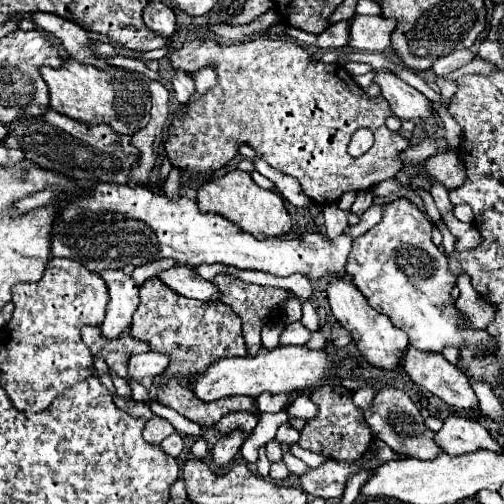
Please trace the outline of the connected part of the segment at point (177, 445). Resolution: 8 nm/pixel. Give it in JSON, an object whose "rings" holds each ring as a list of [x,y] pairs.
{"rings":[[[173,433],[173,435],[169,435],[167,439],[163,439],[161,449],[163,449],[167,455],[171,455],[171,457],[179,457],[181,451],[183,451],[183,439],[181,439],[181,435],[179,435],[179,433]]]}

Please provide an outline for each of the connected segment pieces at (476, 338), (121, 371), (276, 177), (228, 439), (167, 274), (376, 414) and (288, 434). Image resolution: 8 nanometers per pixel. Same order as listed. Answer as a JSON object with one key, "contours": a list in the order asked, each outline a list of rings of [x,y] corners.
{"contours":[[[[397,199],[387,205],[383,219],[373,229],[355,239],[355,249],[351,249],[349,253],[345,271],[353,277],[357,289],[365,295],[369,305],[375,311],[387,315],[395,327],[403,329],[409,335],[409,345],[427,353],[441,353],[445,347],[465,349],[473,345],[479,347],[481,353],[491,357],[497,353],[499,345],[485,329],[469,327],[467,317],[455,307],[455,299],[451,297],[451,289],[455,287],[455,275],[449,269],[449,259],[431,241],[431,229],[431,219],[423,211],[419,211],[417,205],[413,205],[409,199]]],[[[83,327],[81,337],[89,345],[89,349],[99,359],[103,359],[109,365],[109,369],[113,373],[117,373],[119,377],[127,377],[127,361],[129,361],[131,355],[149,351],[147,343],[135,341],[129,333],[125,333],[123,337],[115,339],[115,341],[107,341],[107,339],[101,337],[99,327]]],[[[259,155],[253,159],[253,163],[255,163],[255,171],[259,171],[259,173],[265,175],[267,179],[271,179],[271,181],[277,185],[277,191],[279,191],[291,205],[295,205],[295,207],[309,207],[309,205],[311,205],[311,199],[301,191],[299,183],[297,183],[293,177],[275,171],[275,169],[269,167]]],[[[239,429],[237,431],[231,431],[229,435],[221,437],[217,441],[217,445],[211,449],[211,461],[217,465],[217,467],[229,467],[229,463],[233,461],[233,457],[239,453],[243,441],[247,439],[245,433],[241,433]]],[[[175,265],[175,267],[159,273],[157,277],[167,287],[171,287],[175,293],[179,293],[183,297],[219,303],[219,289],[215,289],[213,281],[207,281],[207,279],[199,277],[191,267]]],[[[395,387],[379,389],[375,395],[375,401],[373,401],[373,407],[363,411],[363,415],[365,415],[365,421],[371,425],[373,435],[379,437],[381,441],[385,441],[395,453],[399,453],[403,457],[417,457],[417,459],[431,461],[443,453],[443,449],[439,449],[439,445],[435,445],[435,431],[431,431],[425,425],[425,419],[421,417],[419,409],[415,407],[411,397],[403,389],[395,389]]],[[[285,423],[285,425],[281,425],[279,429],[277,429],[277,435],[275,435],[275,439],[279,441],[279,443],[287,443],[287,445],[295,445],[297,441],[299,441],[299,433],[291,427],[291,423]]]]}

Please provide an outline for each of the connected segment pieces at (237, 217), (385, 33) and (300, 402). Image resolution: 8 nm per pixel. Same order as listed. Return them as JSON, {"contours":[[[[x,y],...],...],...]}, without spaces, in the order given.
{"contours":[[[[239,169],[225,173],[215,181],[203,183],[197,191],[197,205],[201,211],[213,211],[213,213],[219,213],[221,217],[227,217],[227,221],[239,225],[243,231],[251,233],[255,239],[285,237],[293,227],[281,195],[271,189],[261,189],[245,171],[239,171]]],[[[353,15],[349,21],[349,47],[353,51],[385,51],[391,47],[395,19],[383,15]]],[[[299,395],[289,407],[287,407],[289,417],[299,417],[299,419],[315,419],[319,415],[319,407],[311,401],[309,395]]]]}

